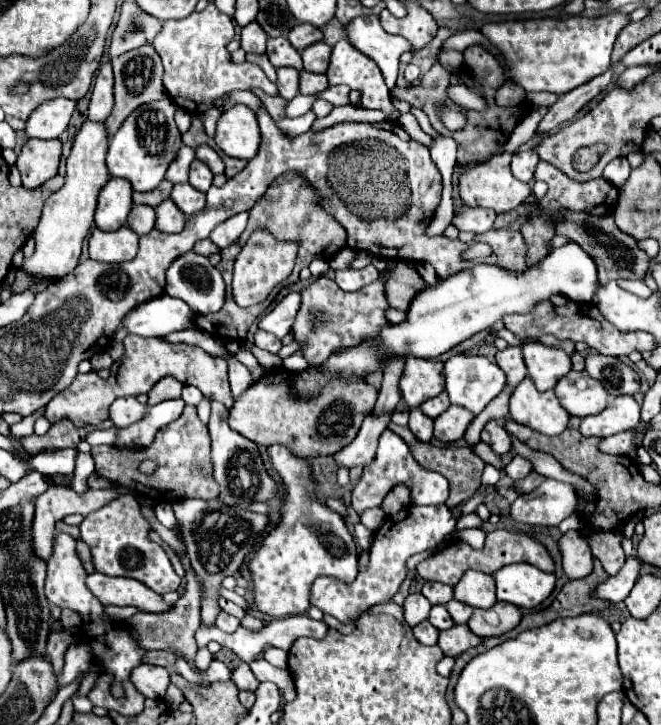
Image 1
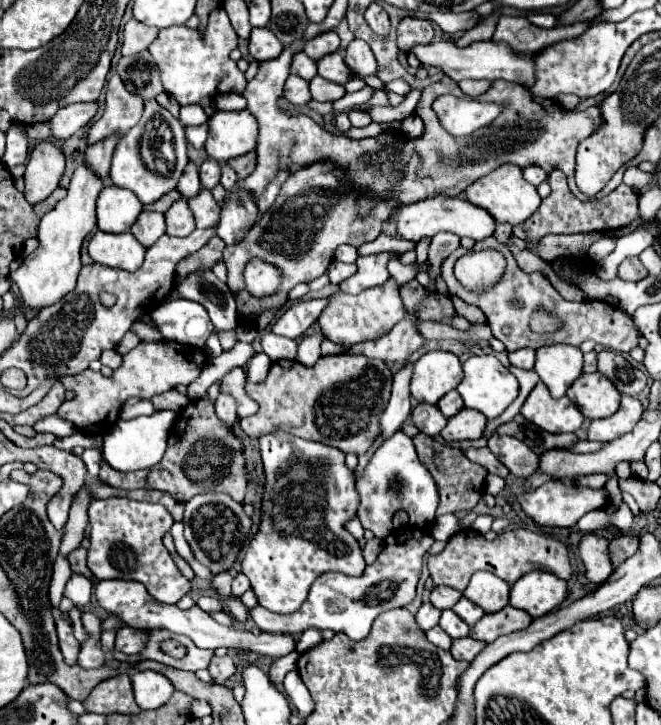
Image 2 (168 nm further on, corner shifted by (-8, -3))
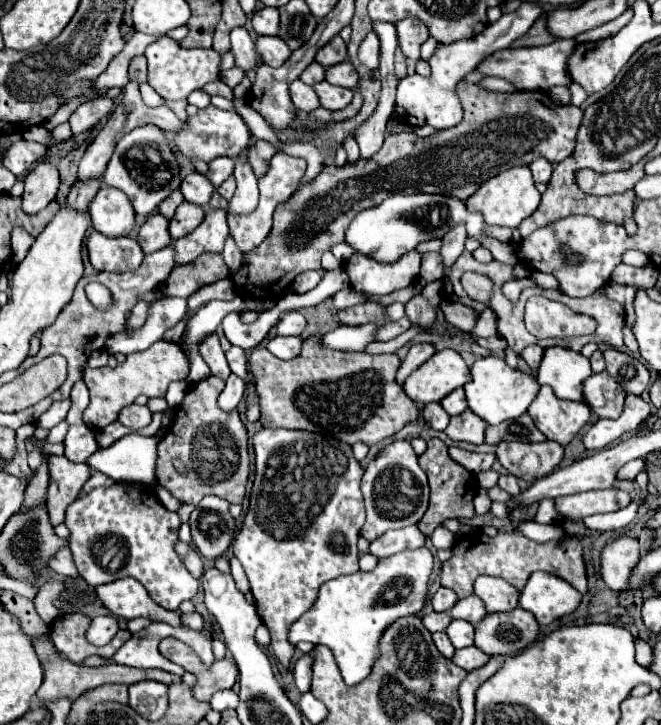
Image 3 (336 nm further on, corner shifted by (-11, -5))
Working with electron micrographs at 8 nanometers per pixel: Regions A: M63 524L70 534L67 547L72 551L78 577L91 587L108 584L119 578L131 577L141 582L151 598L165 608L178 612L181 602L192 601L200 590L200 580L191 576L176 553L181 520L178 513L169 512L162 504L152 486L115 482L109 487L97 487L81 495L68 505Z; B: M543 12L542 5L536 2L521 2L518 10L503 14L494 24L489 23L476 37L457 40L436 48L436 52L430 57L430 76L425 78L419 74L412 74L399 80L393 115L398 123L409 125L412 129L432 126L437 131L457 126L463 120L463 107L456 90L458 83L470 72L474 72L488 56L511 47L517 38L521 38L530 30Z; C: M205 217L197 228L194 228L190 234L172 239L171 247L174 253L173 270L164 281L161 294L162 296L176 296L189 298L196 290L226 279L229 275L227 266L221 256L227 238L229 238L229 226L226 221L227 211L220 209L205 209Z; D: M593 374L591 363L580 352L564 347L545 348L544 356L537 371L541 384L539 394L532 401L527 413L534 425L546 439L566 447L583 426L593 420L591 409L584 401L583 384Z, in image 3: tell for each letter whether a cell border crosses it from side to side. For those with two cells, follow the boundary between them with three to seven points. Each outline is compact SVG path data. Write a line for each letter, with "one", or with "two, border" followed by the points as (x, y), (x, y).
A: one
B: one
C: two, border (220, 253), (205, 252), (187, 264), (175, 265), (173, 267)
D: two, border (541, 385), (546, 384), (556, 396), (562, 399), (583, 400)

